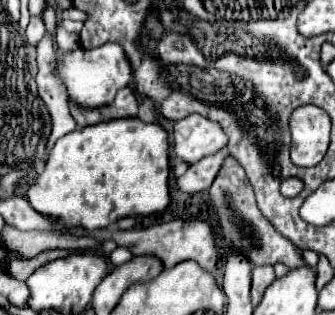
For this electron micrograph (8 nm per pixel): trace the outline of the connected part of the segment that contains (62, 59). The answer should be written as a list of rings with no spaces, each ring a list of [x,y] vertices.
[[[107,42],[99,48],[85,50],[79,48],[75,52],[55,52],[55,76],[67,88],[69,102],[79,108],[99,108],[113,102],[117,90],[125,88],[131,82],[131,66],[127,64],[125,52],[119,44]]]

